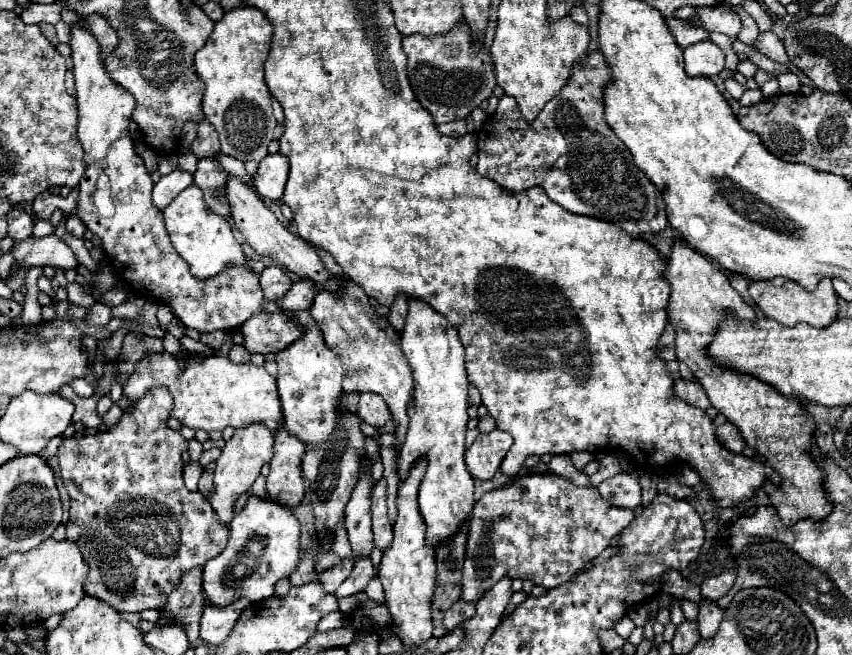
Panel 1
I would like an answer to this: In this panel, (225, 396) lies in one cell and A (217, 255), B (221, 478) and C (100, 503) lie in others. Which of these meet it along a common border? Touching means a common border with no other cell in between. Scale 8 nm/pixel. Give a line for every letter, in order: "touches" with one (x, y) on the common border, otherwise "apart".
A: apart
B: touches (257, 423)
C: touches (160, 386)

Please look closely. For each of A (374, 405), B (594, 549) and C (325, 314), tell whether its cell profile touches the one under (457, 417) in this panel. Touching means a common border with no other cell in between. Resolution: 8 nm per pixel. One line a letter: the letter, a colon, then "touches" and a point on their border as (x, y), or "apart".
A: apart
B: touches (472, 511)
C: touches (412, 386)

